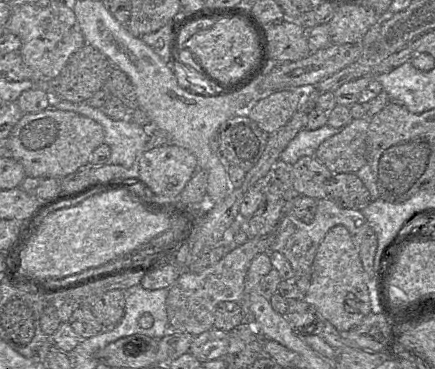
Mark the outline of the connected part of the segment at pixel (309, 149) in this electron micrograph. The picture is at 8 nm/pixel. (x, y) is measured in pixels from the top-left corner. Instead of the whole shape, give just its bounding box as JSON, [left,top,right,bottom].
[279,126,341,166]

